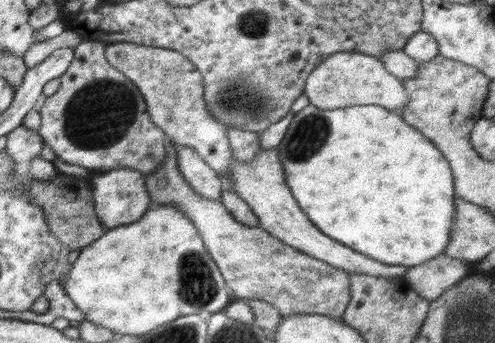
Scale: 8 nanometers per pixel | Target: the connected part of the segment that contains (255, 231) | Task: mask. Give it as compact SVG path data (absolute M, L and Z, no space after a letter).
M170 139L165 140L167 153L164 162L152 174L145 176L147 192L152 203L172 205L172 207L180 209L186 218L194 223L194 227L198 229L208 253L215 261L226 285L233 291L235 298L261 299L279 309L284 318L294 314L318 314L341 318L351 298L351 274L293 248L291 245L286 245L259 225L248 227L236 221L235 217L223 207L221 201L206 199L195 192L190 184L184 180L184 176L180 174L175 144Z

